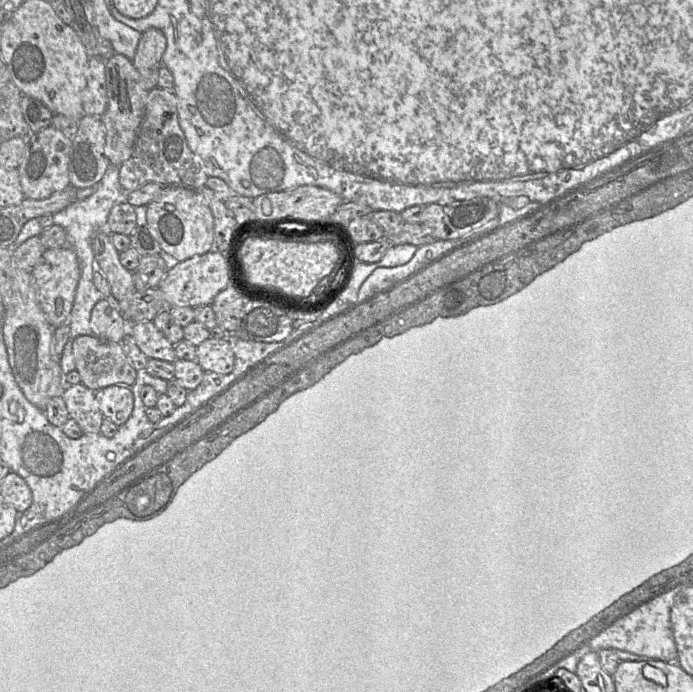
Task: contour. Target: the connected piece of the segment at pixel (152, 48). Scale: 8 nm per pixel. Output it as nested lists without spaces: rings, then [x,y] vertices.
[[[156,28],[143,32],[137,46],[133,64],[145,81],[149,90],[157,87],[159,69],[166,49],[166,37]]]

